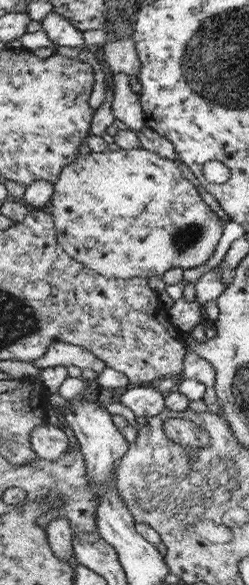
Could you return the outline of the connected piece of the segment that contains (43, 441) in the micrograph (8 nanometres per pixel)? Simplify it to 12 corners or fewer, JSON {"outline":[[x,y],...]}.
{"outline":[[52,418],[33,431],[38,457],[59,460],[71,438]]}

